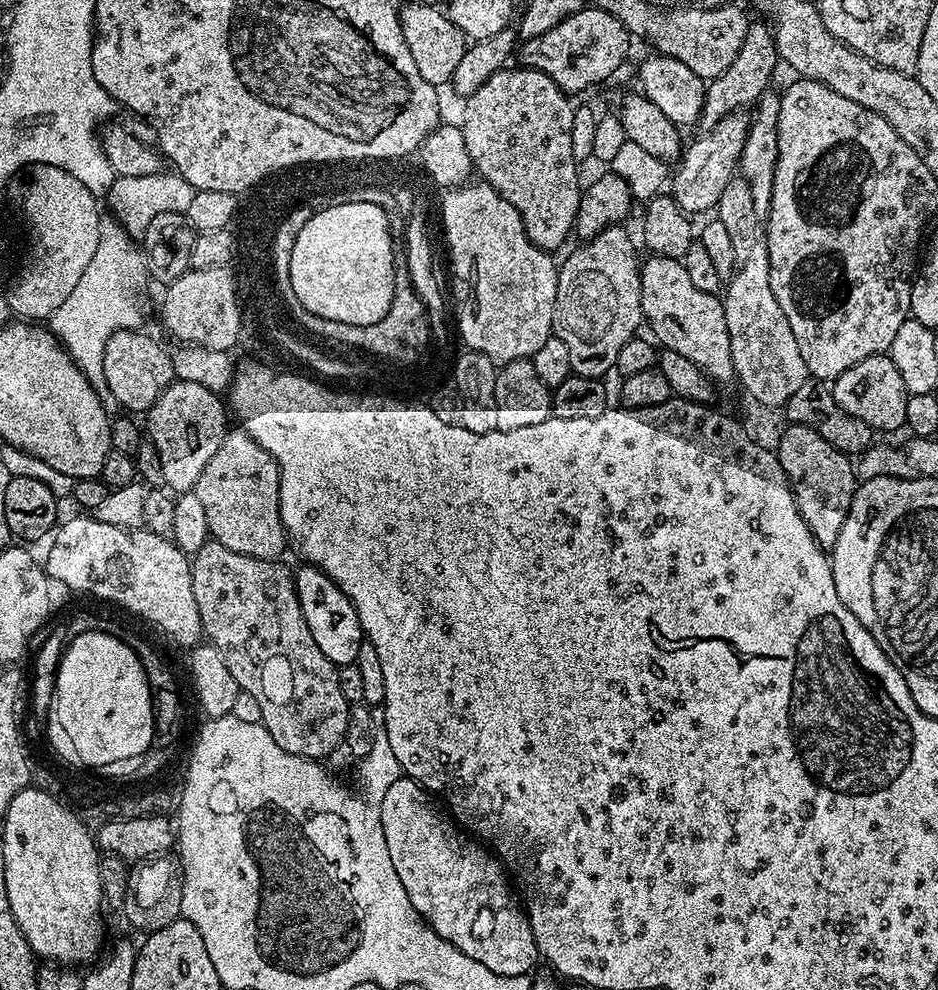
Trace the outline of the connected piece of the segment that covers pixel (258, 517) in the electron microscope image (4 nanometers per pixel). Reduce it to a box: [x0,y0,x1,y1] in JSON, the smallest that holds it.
[195,426,289,560]

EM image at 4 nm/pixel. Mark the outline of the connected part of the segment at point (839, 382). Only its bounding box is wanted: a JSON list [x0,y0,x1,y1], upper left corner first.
[831,354,909,433]

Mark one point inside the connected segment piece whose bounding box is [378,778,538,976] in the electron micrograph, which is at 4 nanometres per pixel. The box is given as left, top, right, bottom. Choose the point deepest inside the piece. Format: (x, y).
(458, 887)

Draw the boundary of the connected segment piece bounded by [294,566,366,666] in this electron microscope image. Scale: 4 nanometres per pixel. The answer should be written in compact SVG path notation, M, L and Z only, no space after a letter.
M297 567L294 579L298 602L306 618L306 626L310 626L310 634L314 634L314 642L318 642L318 650L322 650L322 654L326 654L326 658L330 658L330 662L337 666L355 664L358 650L366 643L366 637L358 622L358 610L354 610L354 602L350 602L350 598L342 594L339 586L321 568Z

